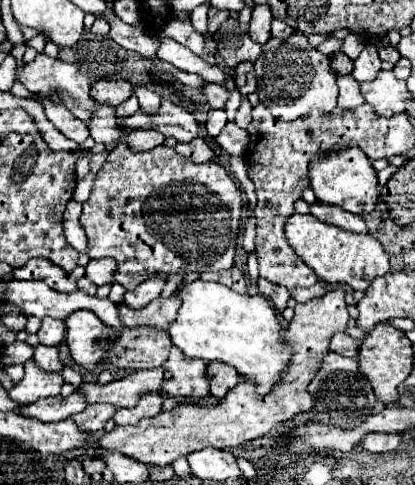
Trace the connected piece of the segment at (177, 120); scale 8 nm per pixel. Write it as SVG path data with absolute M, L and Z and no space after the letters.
M165 98L155 114L137 110L133 116L129 116L129 124L125 124L125 128L127 126L129 130L157 130L165 138L173 138L177 142L187 142L199 136L199 126L191 112Z

